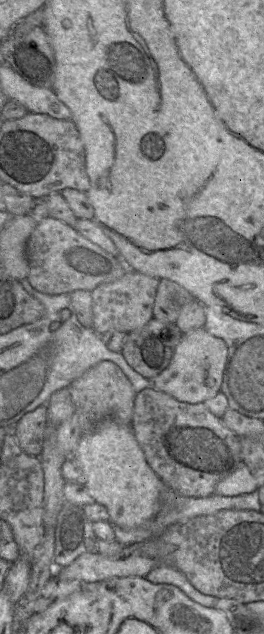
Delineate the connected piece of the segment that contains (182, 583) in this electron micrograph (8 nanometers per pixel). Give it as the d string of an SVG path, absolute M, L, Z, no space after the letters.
M162 564L152 569L145 578L155 584L170 584L182 590L190 599L196 603L214 608L217 598L201 593L195 588L187 577L178 569Z

